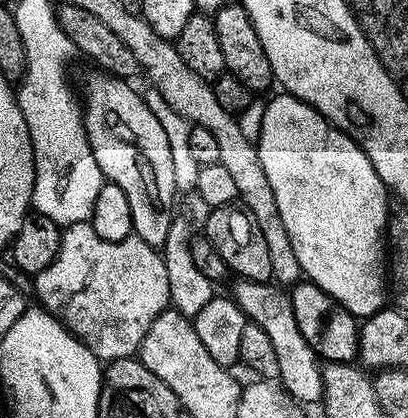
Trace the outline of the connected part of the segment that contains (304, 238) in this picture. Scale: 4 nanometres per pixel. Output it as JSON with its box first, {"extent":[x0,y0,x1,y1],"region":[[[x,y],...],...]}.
{"extent":[257,92,389,319],"region":[[[279,92],[275,99],[267,102],[257,145],[261,168],[265,168],[273,196],[277,196],[277,212],[281,212],[281,224],[285,224],[285,232],[289,232],[293,252],[297,252],[300,271],[337,299],[356,319],[368,318],[384,309],[383,294],[385,298],[389,286],[389,270],[385,265],[389,191],[381,176],[377,176],[369,156],[314,106],[286,92]]]}

